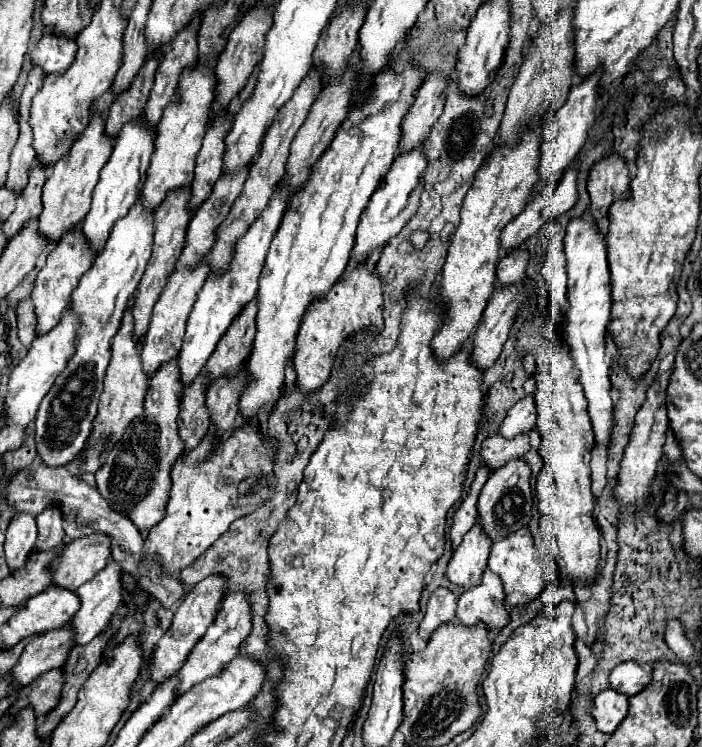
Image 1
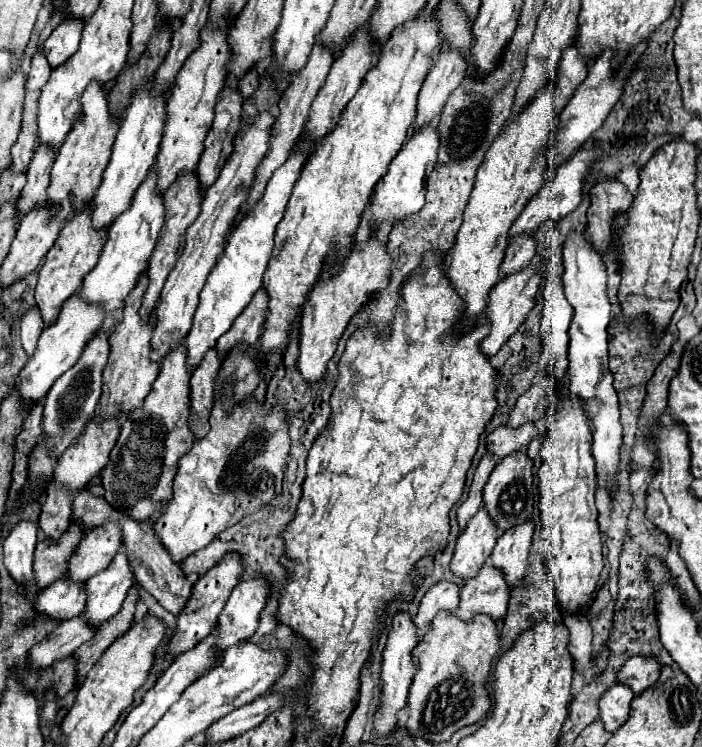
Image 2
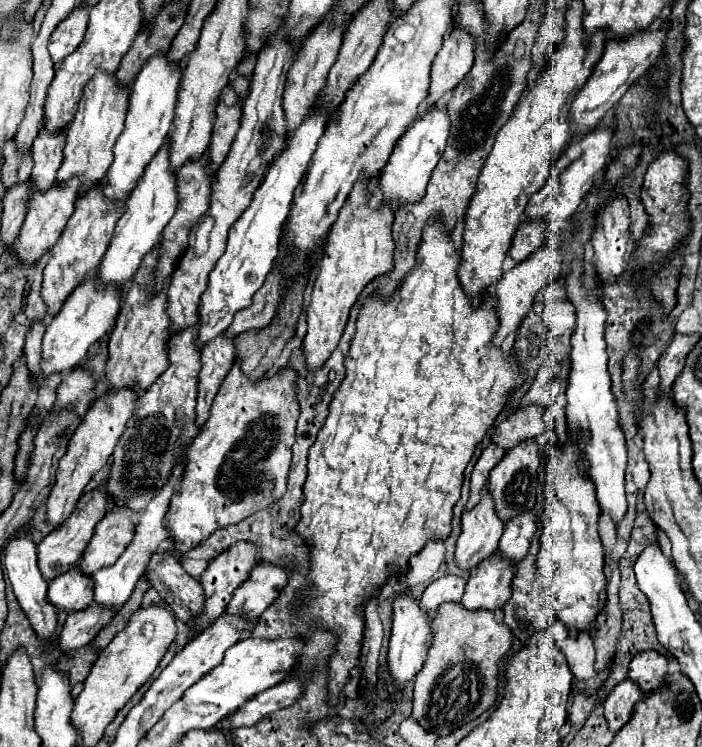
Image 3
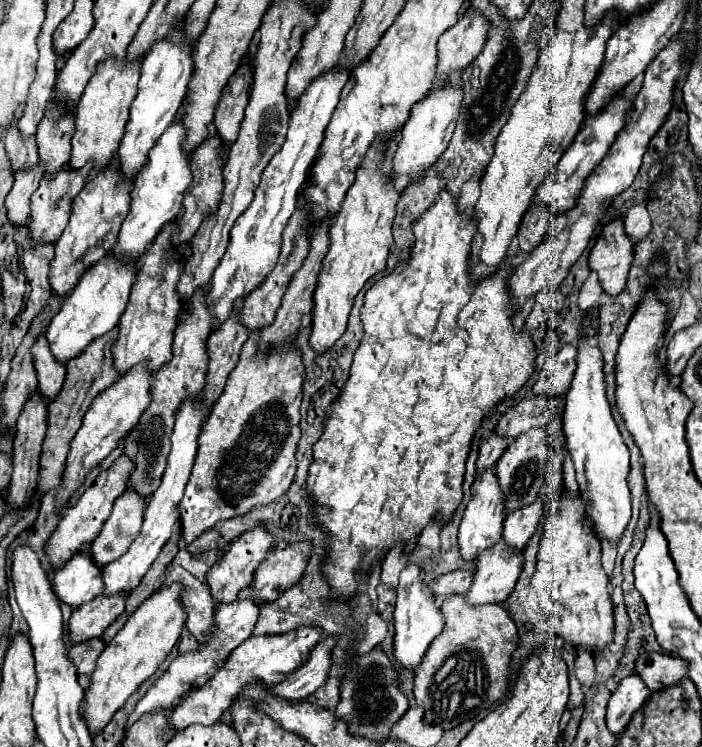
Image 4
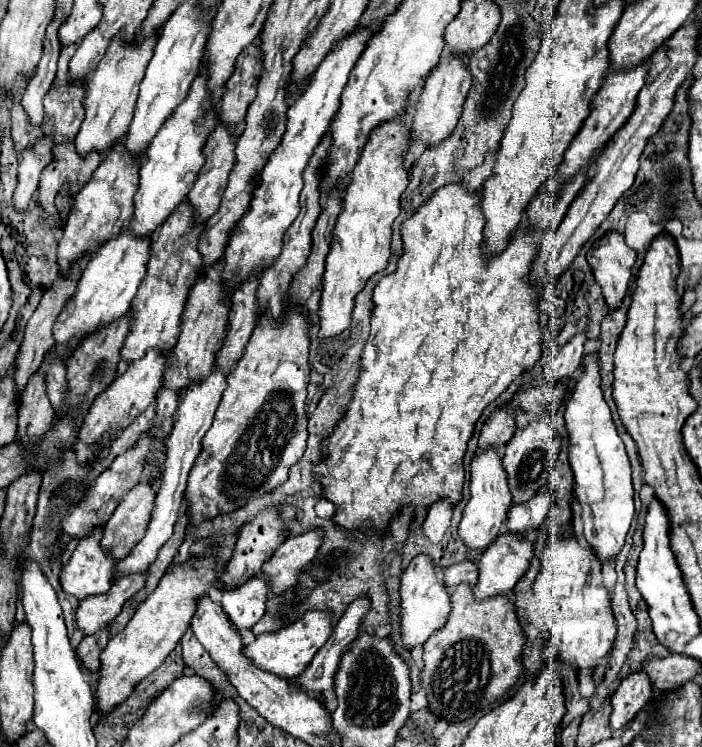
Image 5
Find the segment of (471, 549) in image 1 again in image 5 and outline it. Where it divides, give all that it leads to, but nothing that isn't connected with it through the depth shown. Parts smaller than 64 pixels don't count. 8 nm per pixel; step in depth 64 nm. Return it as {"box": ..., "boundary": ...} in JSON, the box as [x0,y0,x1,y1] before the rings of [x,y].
{"box":[460,444,512,550],"boundary":[[[496,444],[478,450],[470,462],[470,500],[464,508],[464,516],[460,522],[460,536],[466,542],[466,546],[474,548],[474,550],[482,550],[486,548],[490,542],[496,540],[496,536],[500,534],[502,522],[506,520],[508,508],[512,506],[512,494],[508,488],[508,474],[504,470],[502,464],[504,458],[504,450]]]}

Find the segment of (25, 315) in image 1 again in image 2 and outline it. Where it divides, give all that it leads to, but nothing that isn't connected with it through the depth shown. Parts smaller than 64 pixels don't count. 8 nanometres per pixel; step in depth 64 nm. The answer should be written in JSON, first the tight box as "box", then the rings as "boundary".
{"box":[22,308,44,356],"boundary":[[[38,308],[28,310],[22,320],[22,346],[28,356],[32,356],[32,352],[36,350],[42,330],[44,330],[44,320],[40,316],[40,310]]]}

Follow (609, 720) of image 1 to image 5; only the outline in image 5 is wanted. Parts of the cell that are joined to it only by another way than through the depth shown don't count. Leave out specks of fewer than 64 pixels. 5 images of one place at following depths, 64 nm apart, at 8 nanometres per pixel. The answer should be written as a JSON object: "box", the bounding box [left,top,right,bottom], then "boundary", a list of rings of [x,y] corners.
{"box":[610,672,654,730],"boundary":[[[634,672],[626,676],[610,700],[612,704],[610,728],[620,730],[628,720],[636,716],[636,712],[640,712],[652,700],[652,694],[654,688],[646,672]]]}

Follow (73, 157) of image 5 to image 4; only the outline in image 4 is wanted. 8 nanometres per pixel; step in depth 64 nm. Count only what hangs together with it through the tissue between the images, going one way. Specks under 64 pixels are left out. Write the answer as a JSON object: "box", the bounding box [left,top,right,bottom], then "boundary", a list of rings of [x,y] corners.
{"box":[28,164,92,242],"boundary":[[[66,164],[54,176],[44,174],[38,190],[32,194],[32,206],[30,206],[32,212],[30,212],[28,228],[30,228],[34,242],[56,242],[60,238],[60,234],[62,234],[62,230],[64,230],[64,226],[68,224],[68,218],[70,218],[70,210],[72,210],[70,204],[72,204],[74,196],[88,182],[90,170],[92,170],[92,164],[86,164],[84,168],[78,168],[78,170],[74,170]]]}

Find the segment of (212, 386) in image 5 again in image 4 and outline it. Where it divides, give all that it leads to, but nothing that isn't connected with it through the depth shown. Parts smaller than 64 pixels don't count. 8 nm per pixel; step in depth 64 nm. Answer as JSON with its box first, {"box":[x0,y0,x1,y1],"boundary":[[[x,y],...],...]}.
{"box":[102,392,212,594],"boundary":[[[200,392],[196,398],[188,398],[188,400],[184,400],[184,404],[180,404],[180,410],[176,414],[176,426],[174,426],[174,432],[172,432],[172,438],[170,438],[172,440],[172,450],[170,450],[170,456],[168,456],[166,472],[162,476],[162,484],[150,496],[150,502],[148,502],[148,508],[146,508],[146,514],[144,514],[144,524],[142,524],[140,536],[132,542],[130,550],[124,556],[120,556],[118,560],[114,560],[114,562],[110,562],[108,566],[102,568],[102,576],[104,576],[104,582],[106,582],[104,594],[134,590],[140,584],[142,576],[152,566],[152,562],[156,560],[156,556],[160,554],[160,548],[172,536],[172,528],[174,528],[174,524],[180,518],[178,504],[180,504],[180,498],[184,494],[184,488],[186,488],[186,482],[188,482],[192,464],[196,460],[198,436],[200,436],[202,426],[206,424],[208,416],[210,416],[210,410],[212,410],[212,406],[208,404],[204,392]]]}

